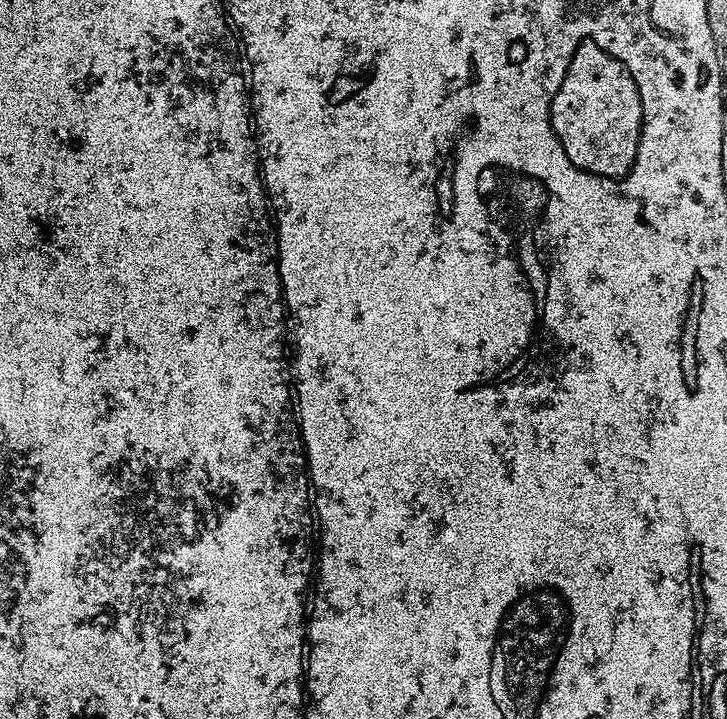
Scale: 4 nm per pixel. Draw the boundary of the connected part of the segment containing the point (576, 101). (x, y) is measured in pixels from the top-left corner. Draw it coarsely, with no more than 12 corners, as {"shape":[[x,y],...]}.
{"shape":[[581,40],[549,108],[571,164],[623,179],[641,94],[620,60]]}

